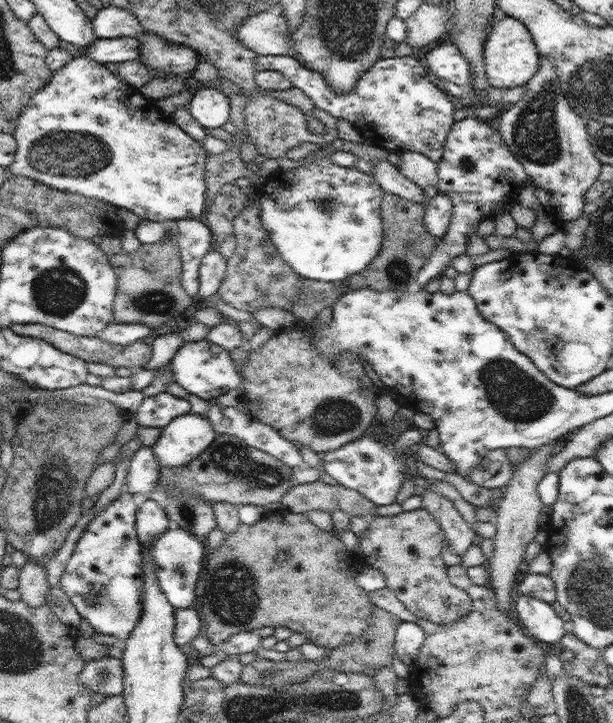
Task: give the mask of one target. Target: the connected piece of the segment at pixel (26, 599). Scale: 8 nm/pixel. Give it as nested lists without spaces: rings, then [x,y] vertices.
[[[28,560],[20,570],[18,578],[18,591],[21,600],[32,608],[49,603],[49,589],[46,568]]]

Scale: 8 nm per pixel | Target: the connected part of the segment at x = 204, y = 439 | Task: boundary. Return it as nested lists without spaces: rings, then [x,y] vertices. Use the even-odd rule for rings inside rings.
[[[190,411],[188,414],[176,416],[168,426],[161,429],[152,449],[158,457],[159,465],[170,468],[184,466],[206,450],[216,435],[208,417],[204,418]]]

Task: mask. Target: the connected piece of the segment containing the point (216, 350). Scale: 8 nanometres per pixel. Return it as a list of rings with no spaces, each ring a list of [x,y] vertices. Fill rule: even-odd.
[[[206,339],[184,342],[170,360],[170,365],[172,365],[172,373],[174,373],[176,383],[182,385],[184,390],[206,401],[218,398],[218,396],[224,396],[226,392],[230,392],[234,388],[239,389],[242,386],[241,373],[230,357],[229,352]]]

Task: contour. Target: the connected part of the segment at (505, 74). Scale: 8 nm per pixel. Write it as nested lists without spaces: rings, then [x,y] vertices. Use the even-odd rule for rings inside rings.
[[[502,15],[494,23],[485,40],[483,58],[489,84],[496,88],[514,88],[528,84],[541,68],[539,53],[528,28],[520,19],[510,15]]]

